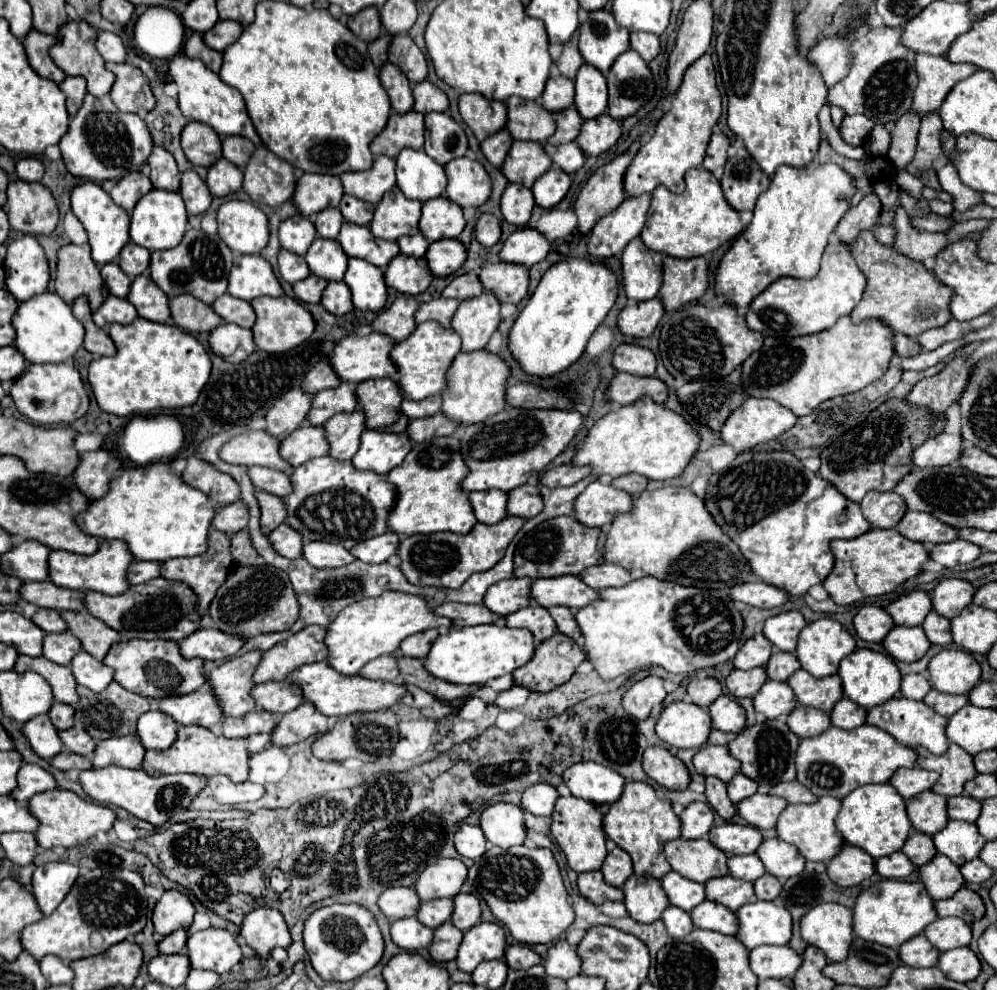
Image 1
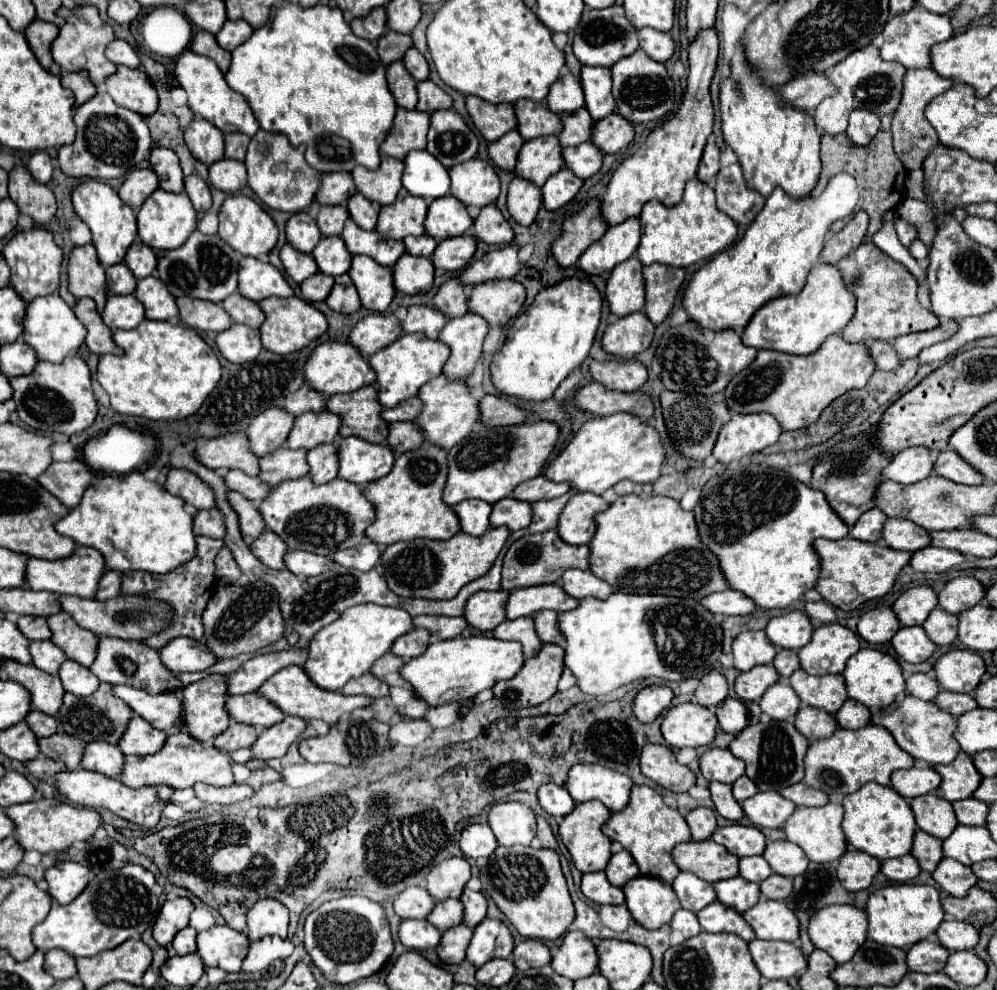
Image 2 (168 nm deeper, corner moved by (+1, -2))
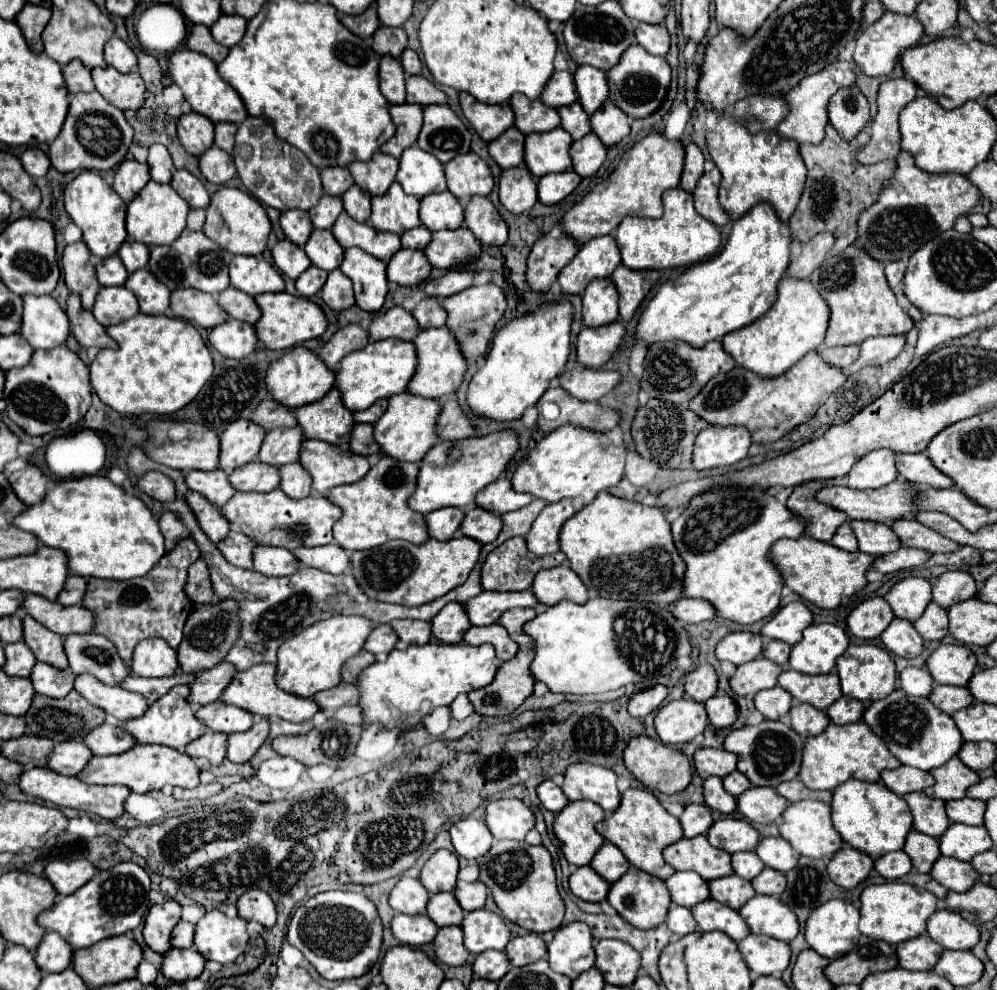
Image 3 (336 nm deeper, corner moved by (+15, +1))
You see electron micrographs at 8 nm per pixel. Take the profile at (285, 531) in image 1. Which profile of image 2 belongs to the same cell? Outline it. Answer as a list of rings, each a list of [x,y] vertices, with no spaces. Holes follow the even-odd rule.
[[[269,530],[261,532],[249,548],[267,568],[271,568],[271,570],[285,568],[283,556],[287,552],[287,544],[283,544],[283,540],[279,536],[275,536],[273,532],[269,532]]]

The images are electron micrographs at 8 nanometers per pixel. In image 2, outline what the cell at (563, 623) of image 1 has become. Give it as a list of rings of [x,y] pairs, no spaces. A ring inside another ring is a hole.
[[[539,610],[533,614],[535,620],[535,632],[543,644],[557,644],[565,646],[563,634],[557,628],[557,612],[553,610]]]

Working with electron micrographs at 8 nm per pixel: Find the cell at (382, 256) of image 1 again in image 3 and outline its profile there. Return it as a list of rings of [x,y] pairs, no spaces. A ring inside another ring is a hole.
[[[345,211],[337,217],[331,231],[343,249],[359,247],[381,261],[389,261],[389,257],[401,249],[401,239],[397,235],[381,233],[367,223],[357,223]]]

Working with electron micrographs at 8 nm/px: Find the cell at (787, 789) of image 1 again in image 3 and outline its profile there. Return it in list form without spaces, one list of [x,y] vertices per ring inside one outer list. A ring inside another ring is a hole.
[[[793,779],[793,781],[785,781],[781,785],[777,785],[775,789],[781,797],[785,797],[787,801],[795,803],[795,801],[803,801],[803,799],[817,799],[817,801],[823,801],[823,803],[831,803],[831,793],[829,791],[813,791],[805,785],[801,785],[799,779]]]

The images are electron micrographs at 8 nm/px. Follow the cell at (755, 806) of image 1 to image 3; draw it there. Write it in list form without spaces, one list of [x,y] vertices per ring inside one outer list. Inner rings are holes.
[[[749,787],[737,797],[737,811],[752,824],[778,821],[785,807],[787,801],[773,787]]]

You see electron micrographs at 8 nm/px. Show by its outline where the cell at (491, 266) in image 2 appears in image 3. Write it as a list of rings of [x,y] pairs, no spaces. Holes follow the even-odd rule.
[[[449,269],[443,277],[427,281],[423,293],[433,297],[447,297],[463,289],[469,289],[475,277],[477,277],[477,271],[471,271],[471,269]]]

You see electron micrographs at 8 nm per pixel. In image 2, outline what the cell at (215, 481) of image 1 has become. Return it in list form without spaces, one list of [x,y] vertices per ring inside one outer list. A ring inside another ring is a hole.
[[[169,470],[165,490],[173,496],[179,496],[187,504],[191,504],[197,510],[209,510],[215,506],[213,502],[213,492],[203,480],[199,480],[193,472],[189,470]]]

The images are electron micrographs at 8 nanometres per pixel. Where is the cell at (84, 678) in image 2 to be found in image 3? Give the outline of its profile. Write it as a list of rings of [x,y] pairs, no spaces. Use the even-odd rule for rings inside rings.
[[[37,663],[31,671],[31,681],[37,693],[61,699],[73,689],[75,675],[71,671],[57,669],[49,663]]]

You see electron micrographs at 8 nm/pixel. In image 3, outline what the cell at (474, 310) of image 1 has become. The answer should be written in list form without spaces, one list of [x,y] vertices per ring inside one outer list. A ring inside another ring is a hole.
[[[445,325],[421,329],[419,335],[413,339],[413,343],[417,347],[419,363],[417,363],[417,373],[415,373],[413,381],[409,383],[407,391],[417,393],[421,397],[429,397],[429,399],[441,399],[443,395],[453,393],[463,381],[463,373],[467,369],[467,359],[461,353],[461,347],[459,347],[455,335],[451,333],[451,329]]]

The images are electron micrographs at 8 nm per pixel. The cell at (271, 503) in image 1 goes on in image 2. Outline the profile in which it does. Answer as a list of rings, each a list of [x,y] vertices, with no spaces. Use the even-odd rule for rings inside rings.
[[[229,492],[227,500],[239,516],[239,528],[241,528],[243,540],[247,544],[251,544],[265,530],[265,524],[263,524],[263,518],[257,512],[257,506],[251,500],[243,498],[239,492]]]

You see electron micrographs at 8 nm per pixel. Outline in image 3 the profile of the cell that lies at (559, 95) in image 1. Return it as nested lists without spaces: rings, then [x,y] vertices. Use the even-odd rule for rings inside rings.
[[[555,71],[551,75],[551,79],[547,81],[547,85],[543,87],[541,101],[553,109],[575,103],[577,91],[575,91],[575,83],[573,83],[573,75],[569,71]]]

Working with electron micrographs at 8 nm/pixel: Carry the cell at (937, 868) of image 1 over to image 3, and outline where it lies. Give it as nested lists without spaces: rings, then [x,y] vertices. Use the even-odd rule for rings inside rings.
[[[939,857],[931,869],[931,877],[941,883],[949,891],[967,891],[977,879],[977,871],[971,869],[969,863],[951,859],[951,857]]]

